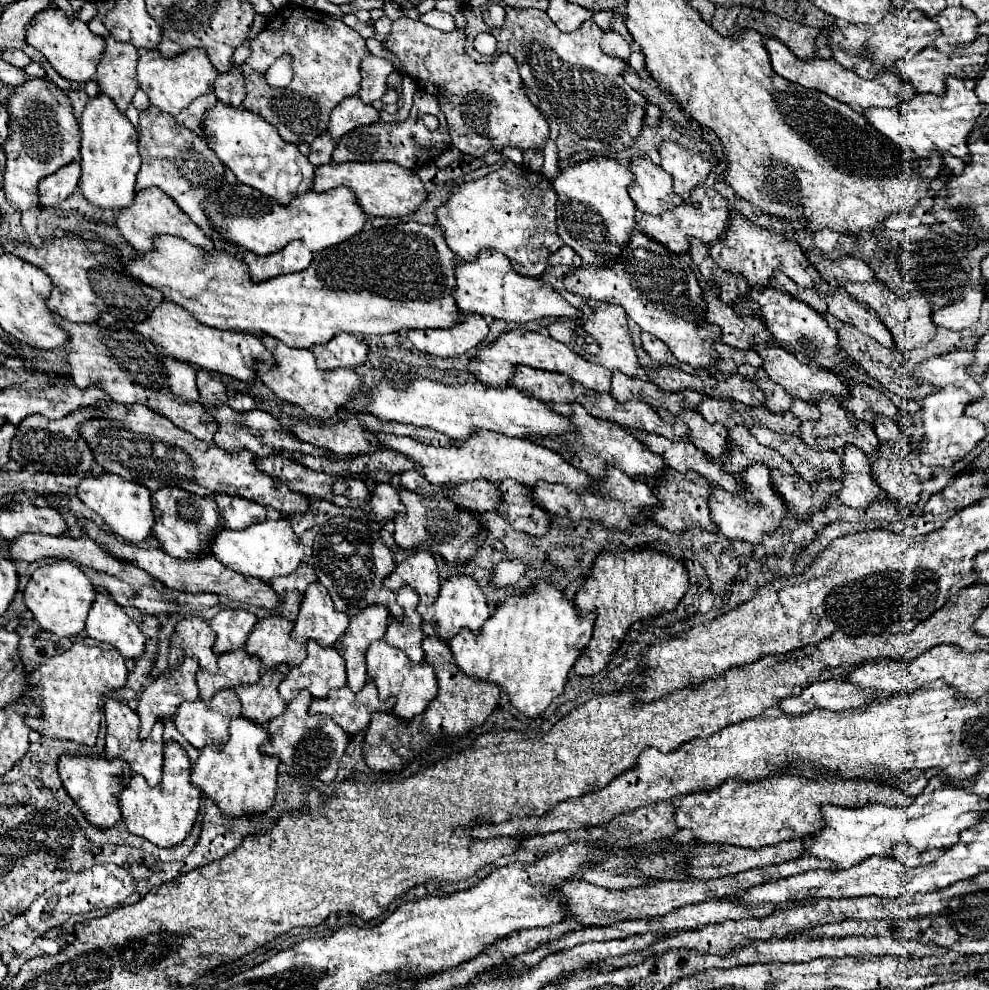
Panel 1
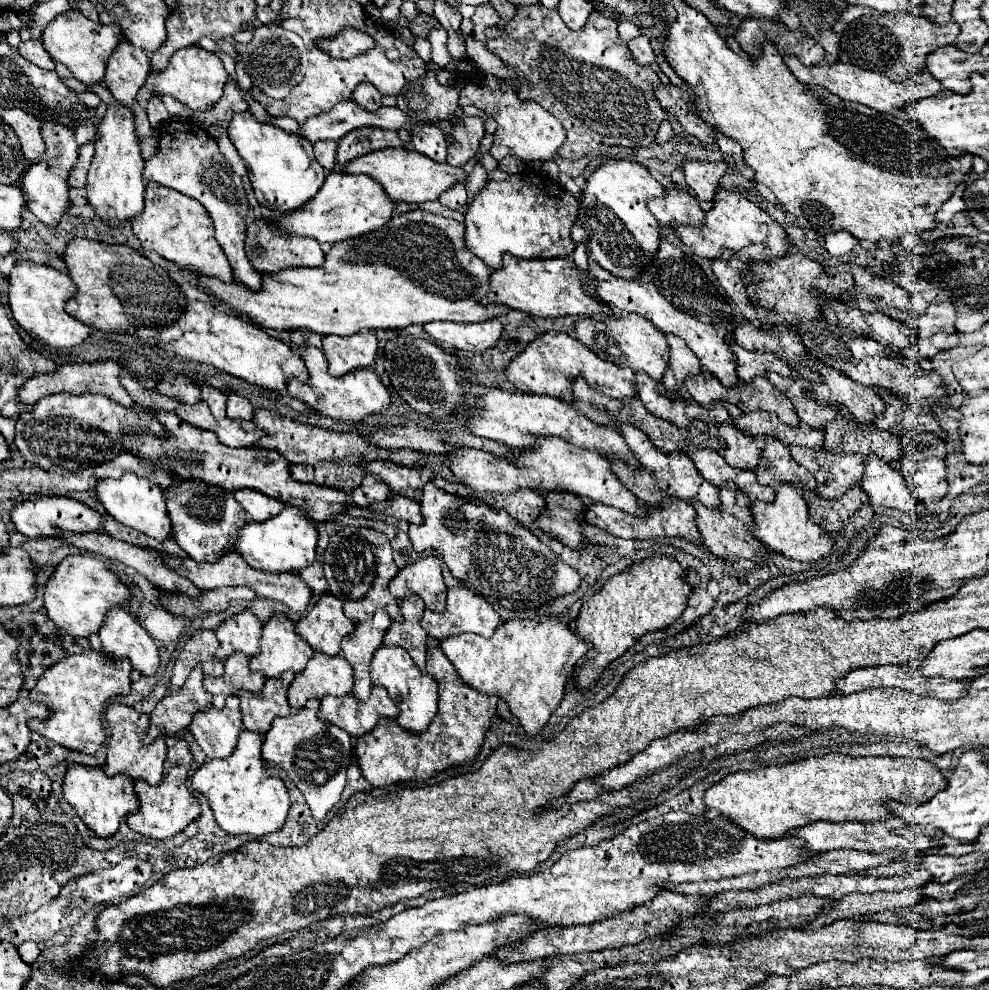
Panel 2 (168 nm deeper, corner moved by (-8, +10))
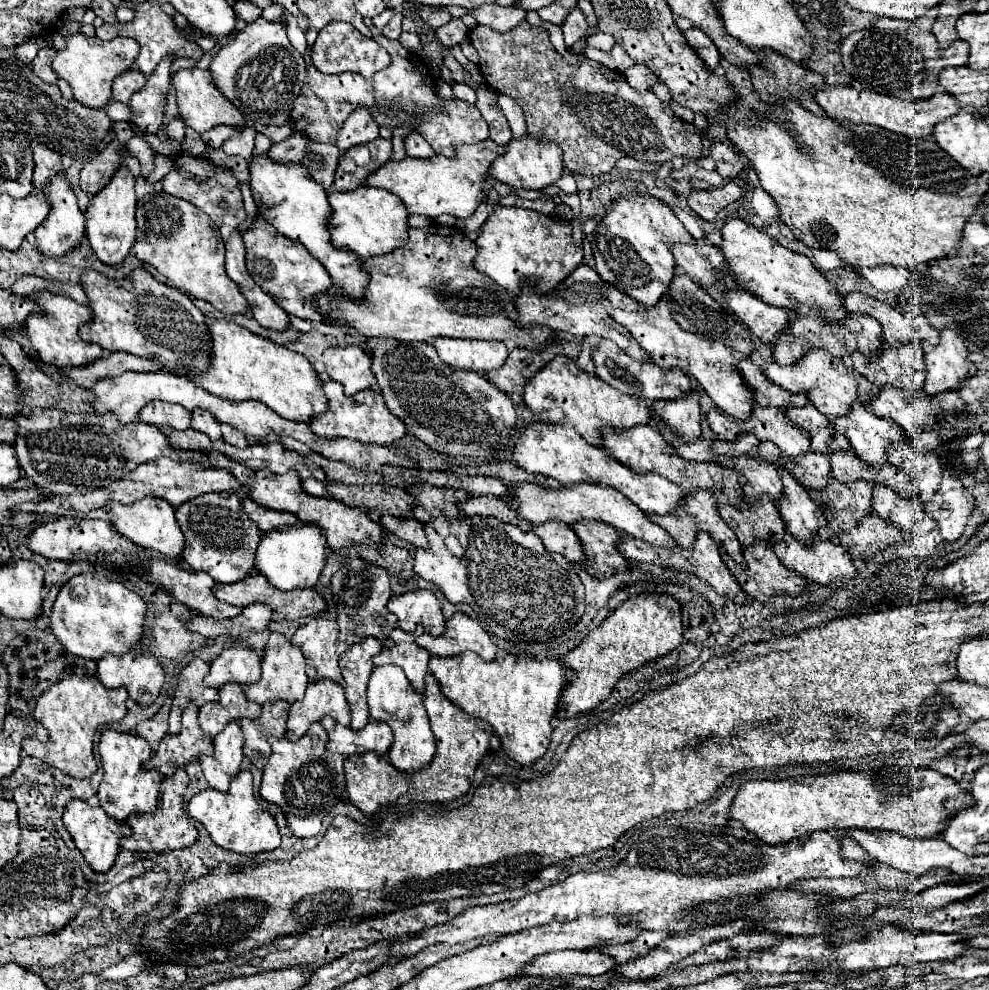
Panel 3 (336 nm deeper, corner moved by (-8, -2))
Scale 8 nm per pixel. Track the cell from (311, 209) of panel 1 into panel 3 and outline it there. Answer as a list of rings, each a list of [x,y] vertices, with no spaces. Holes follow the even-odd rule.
[[[361,186],[351,192],[329,192],[329,204],[333,204],[333,216],[329,222],[333,244],[339,248],[349,248],[359,254],[363,260],[381,256],[385,252],[393,252],[395,248],[403,246],[407,236],[407,218],[409,212],[405,210],[401,198],[391,194],[389,190]]]

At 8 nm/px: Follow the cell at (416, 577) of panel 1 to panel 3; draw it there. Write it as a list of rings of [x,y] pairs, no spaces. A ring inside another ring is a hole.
[[[415,590],[393,596],[387,608],[399,618],[399,628],[403,632],[413,632],[417,624],[421,624],[431,636],[441,636],[445,632],[443,612],[433,592]]]

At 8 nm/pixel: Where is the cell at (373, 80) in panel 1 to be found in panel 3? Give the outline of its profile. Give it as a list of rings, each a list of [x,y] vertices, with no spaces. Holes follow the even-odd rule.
[[[357,108],[349,120],[345,120],[341,132],[337,134],[337,142],[335,146],[345,152],[353,146],[359,146],[359,144],[365,144],[365,142],[371,142],[379,136],[379,126],[373,122],[371,114],[365,110],[365,108]]]

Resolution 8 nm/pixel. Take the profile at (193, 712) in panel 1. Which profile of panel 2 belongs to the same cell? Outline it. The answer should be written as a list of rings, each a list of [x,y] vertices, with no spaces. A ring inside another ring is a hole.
[[[229,696],[223,710],[205,706],[197,716],[193,716],[189,730],[209,758],[227,758],[233,754],[243,726],[239,706],[239,696]]]

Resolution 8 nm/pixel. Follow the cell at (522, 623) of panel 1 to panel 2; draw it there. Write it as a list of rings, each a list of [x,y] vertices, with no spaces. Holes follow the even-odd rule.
[[[545,616],[541,620],[507,620],[497,626],[491,638],[477,634],[451,636],[441,642],[441,648],[465,684],[483,694],[501,696],[527,734],[537,734],[559,706],[565,682],[575,662],[587,652],[587,642],[577,636],[573,624],[561,622],[559,616]]]

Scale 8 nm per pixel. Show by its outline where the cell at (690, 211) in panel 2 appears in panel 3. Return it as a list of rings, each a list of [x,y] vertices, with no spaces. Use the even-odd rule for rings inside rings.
[[[695,240],[693,246],[689,244],[673,244],[671,252],[677,260],[677,266],[699,286],[715,286],[717,282],[727,282],[727,274],[723,268],[725,256],[719,248],[707,246],[703,240]]]

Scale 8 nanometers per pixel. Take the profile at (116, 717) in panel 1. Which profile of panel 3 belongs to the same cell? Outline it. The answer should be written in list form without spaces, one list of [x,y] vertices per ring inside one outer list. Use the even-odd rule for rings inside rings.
[[[103,730],[99,742],[99,754],[103,764],[103,780],[97,790],[97,796],[99,796],[99,806],[105,810],[105,814],[115,820],[127,820],[127,816],[131,814],[155,812],[159,800],[161,774],[157,770],[143,770],[143,764],[151,756],[149,742],[133,734]]]

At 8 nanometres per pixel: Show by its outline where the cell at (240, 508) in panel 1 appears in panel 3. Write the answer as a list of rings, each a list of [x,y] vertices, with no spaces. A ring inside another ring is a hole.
[[[245,498],[243,500],[243,510],[249,514],[249,518],[253,522],[259,524],[259,528],[263,532],[269,532],[269,530],[275,530],[279,526],[293,526],[297,524],[297,516],[293,516],[291,512],[279,512],[279,510],[271,510],[271,508],[265,508],[261,504],[257,504],[255,500],[251,498]]]

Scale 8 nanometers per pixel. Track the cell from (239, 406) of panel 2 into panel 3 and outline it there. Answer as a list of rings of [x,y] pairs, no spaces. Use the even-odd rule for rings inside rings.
[[[223,424],[223,426],[221,426],[221,432],[223,432],[223,440],[225,440],[227,444],[237,446],[237,448],[247,448],[247,446],[249,446],[249,444],[247,444],[247,438],[241,436],[239,430],[233,430],[233,426]]]

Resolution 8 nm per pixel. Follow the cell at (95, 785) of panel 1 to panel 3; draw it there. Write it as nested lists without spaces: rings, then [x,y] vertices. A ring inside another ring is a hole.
[[[73,800],[67,804],[67,808],[63,812],[63,824],[65,824],[67,832],[71,834],[77,850],[83,854],[85,862],[91,866],[93,872],[99,872],[99,874],[105,874],[111,870],[111,866],[119,854],[119,840],[131,834],[131,828],[125,822],[111,820],[101,808],[93,808],[89,804],[85,804],[83,800]]]

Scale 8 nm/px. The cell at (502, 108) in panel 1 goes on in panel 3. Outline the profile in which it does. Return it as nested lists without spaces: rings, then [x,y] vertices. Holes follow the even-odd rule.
[[[531,136],[525,138],[513,138],[505,154],[499,156],[491,164],[491,176],[511,188],[529,188],[529,190],[543,190],[547,186],[553,186],[561,174],[563,174],[563,160],[561,160],[561,148],[553,142],[537,142]]]

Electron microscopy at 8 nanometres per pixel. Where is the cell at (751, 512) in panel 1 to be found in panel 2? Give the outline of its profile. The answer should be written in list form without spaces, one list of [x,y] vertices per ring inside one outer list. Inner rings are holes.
[[[777,484],[773,502],[755,500],[751,502],[751,508],[753,520],[757,524],[757,528],[753,528],[753,536],[757,536],[757,540],[761,540],[761,544],[765,544],[767,548],[781,552],[787,558],[803,562],[821,560],[831,554],[831,538],[815,522],[809,520],[807,504],[799,494],[799,488],[793,488],[793,484]]]

